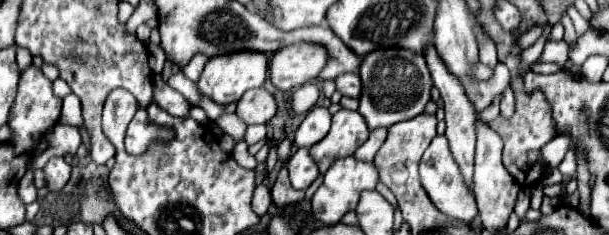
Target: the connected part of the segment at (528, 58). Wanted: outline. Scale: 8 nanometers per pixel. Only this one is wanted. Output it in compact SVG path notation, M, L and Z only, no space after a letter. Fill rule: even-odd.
M550 24L547 25L542 36L535 42L535 44L533 44L533 46L527 48L521 53L522 70L525 70L526 68L528 68L530 65L532 65L538 60L547 42L547 39L548 39L547 37L550 34L551 28L552 26Z

